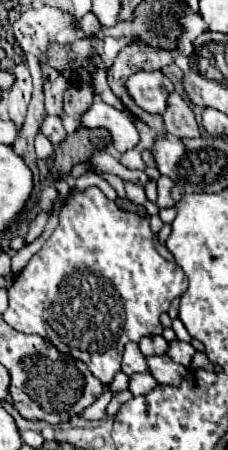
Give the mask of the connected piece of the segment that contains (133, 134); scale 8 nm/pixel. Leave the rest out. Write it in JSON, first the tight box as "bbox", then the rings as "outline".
{"bbox":[79,98,139,154],"outline":[[[95,98],[91,106],[81,114],[79,128],[107,128],[111,132],[113,144],[121,154],[139,144],[139,134],[129,118],[129,112],[117,110],[99,98]]]}

